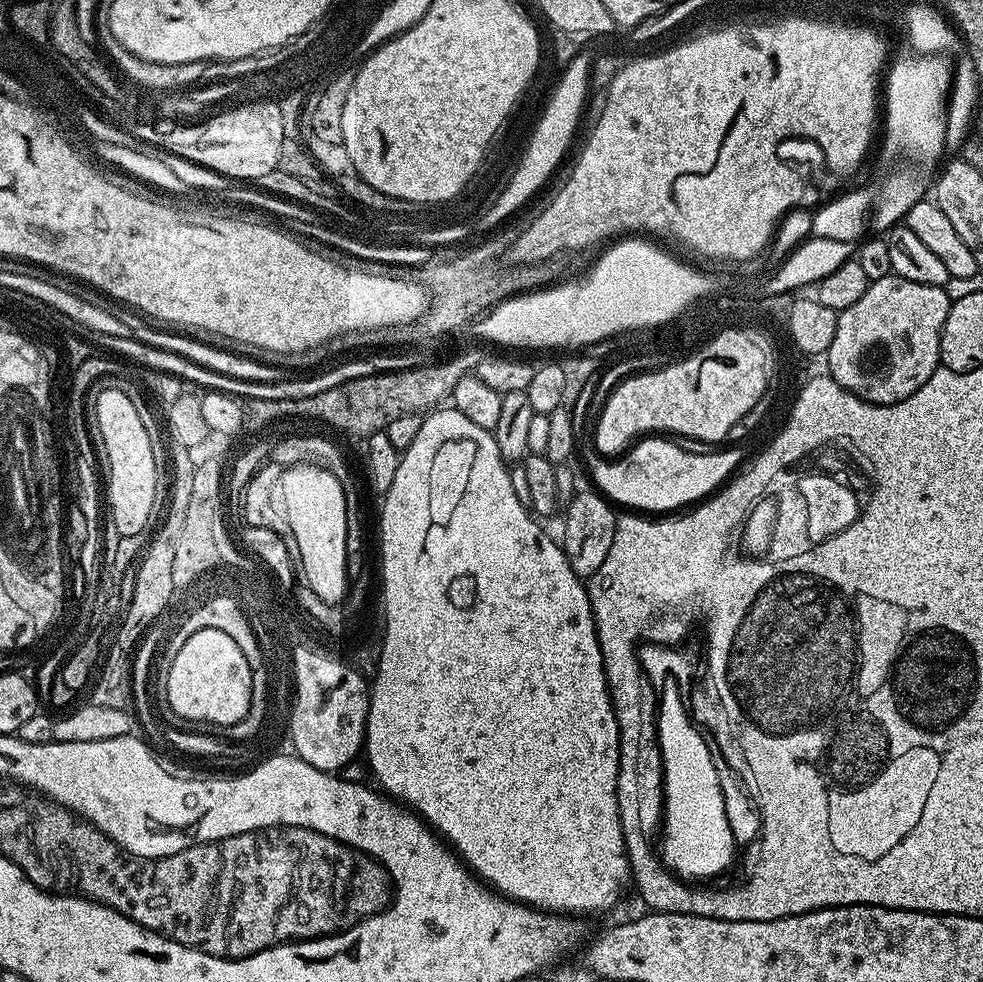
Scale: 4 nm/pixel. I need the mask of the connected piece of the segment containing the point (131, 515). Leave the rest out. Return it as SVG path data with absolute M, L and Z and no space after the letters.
M123 387L106 388L98 394L98 428L106 442L108 463L108 508L121 538L136 536L154 516L155 462L151 440L140 417L141 409L123 392Z

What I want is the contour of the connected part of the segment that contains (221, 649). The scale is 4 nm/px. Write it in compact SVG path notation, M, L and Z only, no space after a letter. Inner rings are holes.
M207 628L188 634L186 646L172 661L168 680L170 705L184 718L228 725L248 713L252 696L252 671L234 638L222 630Z

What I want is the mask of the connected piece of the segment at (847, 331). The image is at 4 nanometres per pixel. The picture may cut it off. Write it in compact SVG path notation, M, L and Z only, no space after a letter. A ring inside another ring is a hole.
M895 274L871 281L866 294L838 315L838 330L826 353L827 375L871 404L910 398L940 364L940 339L949 303L941 286L910 282Z

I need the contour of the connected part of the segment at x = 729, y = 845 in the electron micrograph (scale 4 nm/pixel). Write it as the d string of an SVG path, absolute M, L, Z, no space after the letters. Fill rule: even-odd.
M715 763L666 765L664 812L662 859L675 875L693 881L704 880L707 876L716 876L728 867L733 867L738 856L737 842L727 822L722 786Z

